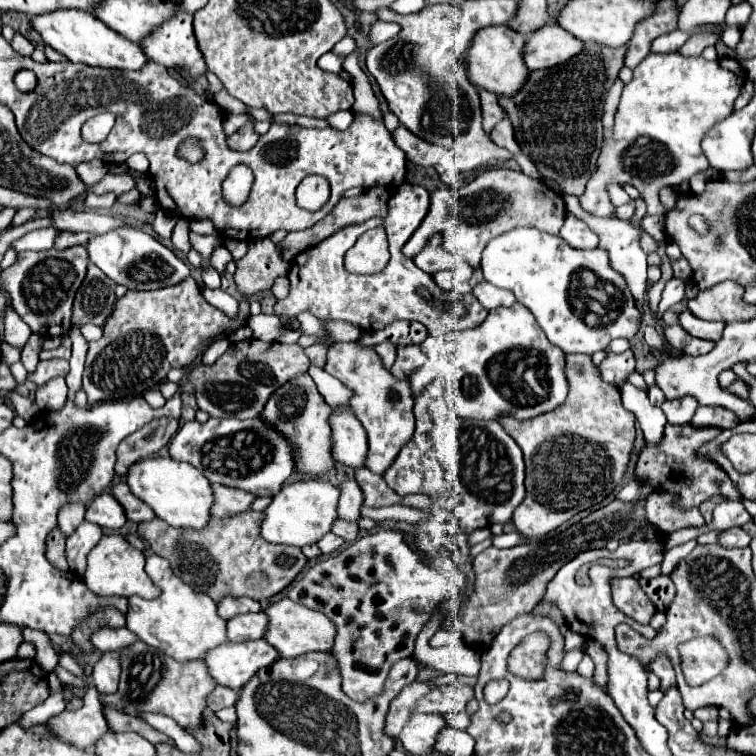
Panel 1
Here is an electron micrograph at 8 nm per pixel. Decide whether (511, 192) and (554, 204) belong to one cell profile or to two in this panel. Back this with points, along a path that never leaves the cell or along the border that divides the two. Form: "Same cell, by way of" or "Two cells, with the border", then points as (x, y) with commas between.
Same cell, by way of (532, 202)

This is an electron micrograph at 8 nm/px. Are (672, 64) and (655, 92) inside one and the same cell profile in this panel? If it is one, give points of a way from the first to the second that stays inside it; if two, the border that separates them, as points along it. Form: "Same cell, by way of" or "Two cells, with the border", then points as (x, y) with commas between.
Same cell, by way of (655, 87)

